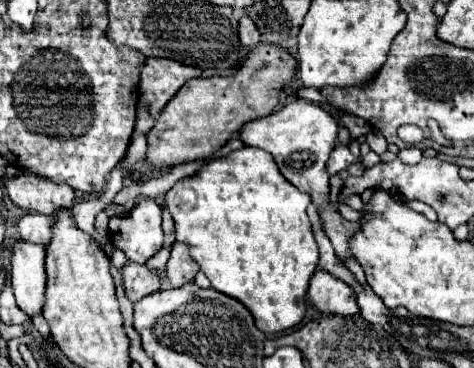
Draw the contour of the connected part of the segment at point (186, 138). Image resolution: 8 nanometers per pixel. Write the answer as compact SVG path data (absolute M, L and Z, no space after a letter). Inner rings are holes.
M271 44L249 52L235 76L211 76L189 80L173 100L161 110L155 126L149 130L145 164L153 168L175 168L179 164L211 158L225 142L257 118L269 116L279 104L279 92L293 82L297 60Z

